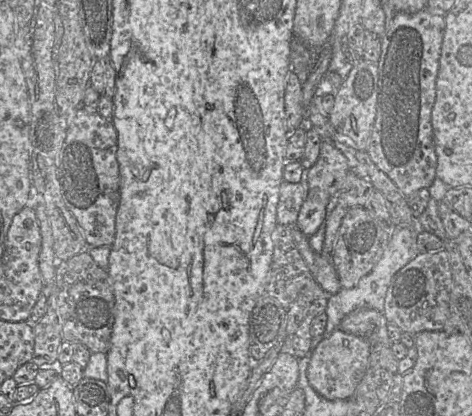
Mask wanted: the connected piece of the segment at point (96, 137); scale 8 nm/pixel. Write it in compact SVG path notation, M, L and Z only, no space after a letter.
M77 108L67 121L64 143L60 150L58 182L64 202L76 219L89 247L111 247L116 234L116 218L120 203L120 170L118 159L118 131L112 119L102 117L98 111Z

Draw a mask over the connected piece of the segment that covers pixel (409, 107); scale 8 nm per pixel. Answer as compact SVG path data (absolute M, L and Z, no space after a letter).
M426 9L416 13L398 11L382 37L377 115L366 152L406 198L420 189L429 189L436 178L432 110L446 29L445 16Z

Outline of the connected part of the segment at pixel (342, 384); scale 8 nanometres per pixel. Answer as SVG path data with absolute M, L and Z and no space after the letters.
M334 330L313 351L308 366L308 380L314 390L328 400L347 400L356 391L367 367L372 344L367 338Z

